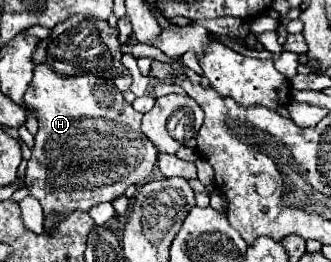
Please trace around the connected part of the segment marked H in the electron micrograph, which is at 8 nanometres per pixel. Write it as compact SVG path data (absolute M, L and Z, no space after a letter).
M38 64L34 66L34 78L24 94L24 104L26 108L34 108L38 118L38 132L34 136L24 184L30 196L44 208L44 230L48 234L54 234L58 218L64 218L74 210L90 210L94 204L110 202L122 196L130 184L142 184L150 176L158 150L140 130L142 114L124 100L112 80L96 74L58 76L50 66Z

